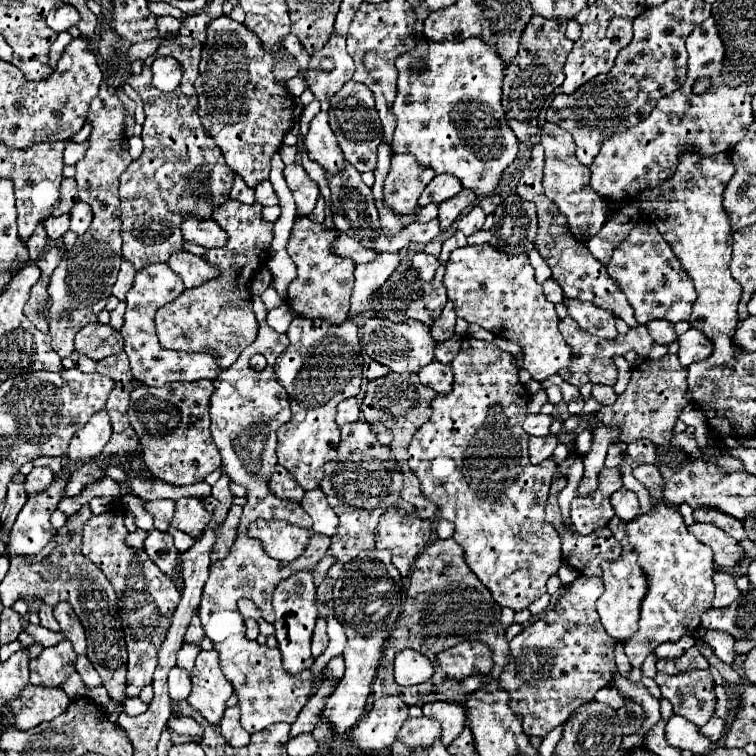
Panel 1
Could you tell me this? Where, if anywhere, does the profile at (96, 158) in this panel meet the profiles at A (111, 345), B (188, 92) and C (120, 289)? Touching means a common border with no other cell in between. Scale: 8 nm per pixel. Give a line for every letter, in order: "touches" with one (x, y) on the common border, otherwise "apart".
A: touches (79, 330)
B: touches (120, 209)
C: touches (116, 277)

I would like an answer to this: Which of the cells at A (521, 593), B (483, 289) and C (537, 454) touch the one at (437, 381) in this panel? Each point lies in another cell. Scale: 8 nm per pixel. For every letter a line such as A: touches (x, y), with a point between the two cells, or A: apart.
A: touches (452, 383)
B: apart
C: apart

